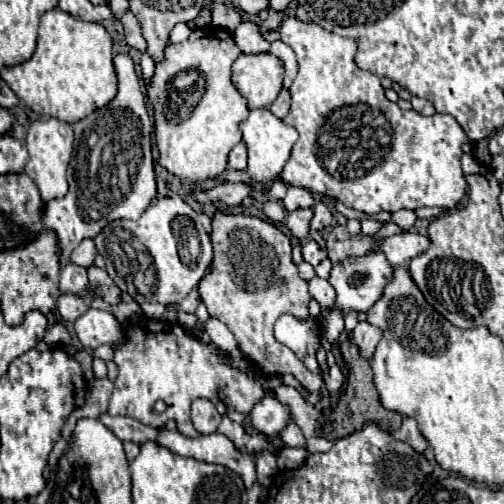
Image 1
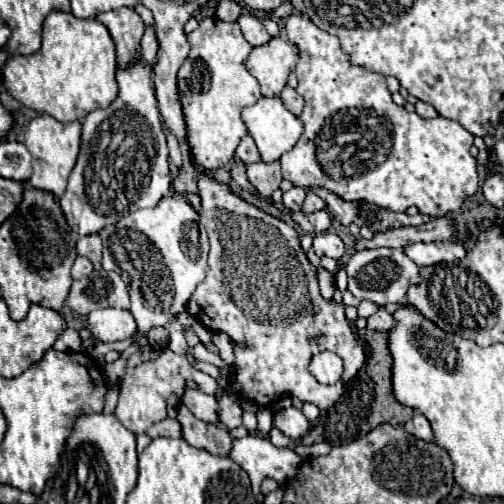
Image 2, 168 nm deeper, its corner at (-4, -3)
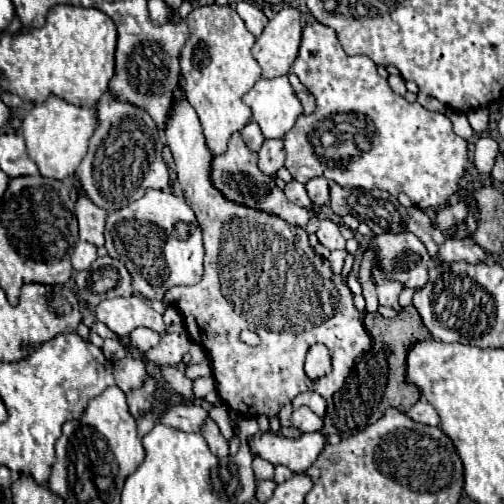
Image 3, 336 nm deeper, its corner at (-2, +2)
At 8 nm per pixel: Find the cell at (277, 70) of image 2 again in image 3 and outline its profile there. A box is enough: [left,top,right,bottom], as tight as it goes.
[253,7,305,77]

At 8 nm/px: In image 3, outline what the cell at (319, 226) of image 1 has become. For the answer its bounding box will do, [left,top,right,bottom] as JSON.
[211,133,315,227]

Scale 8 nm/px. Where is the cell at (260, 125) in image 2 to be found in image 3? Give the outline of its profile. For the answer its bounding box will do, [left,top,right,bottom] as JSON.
[243,75,303,139]

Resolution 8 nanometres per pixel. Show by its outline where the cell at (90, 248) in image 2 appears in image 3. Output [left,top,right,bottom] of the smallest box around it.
[77,193,107,247]

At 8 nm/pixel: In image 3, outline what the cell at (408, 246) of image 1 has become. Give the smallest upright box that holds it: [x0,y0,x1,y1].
[439,239,489,265]

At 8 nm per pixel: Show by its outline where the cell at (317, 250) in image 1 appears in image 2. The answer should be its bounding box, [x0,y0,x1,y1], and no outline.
[313,232,343,260]

